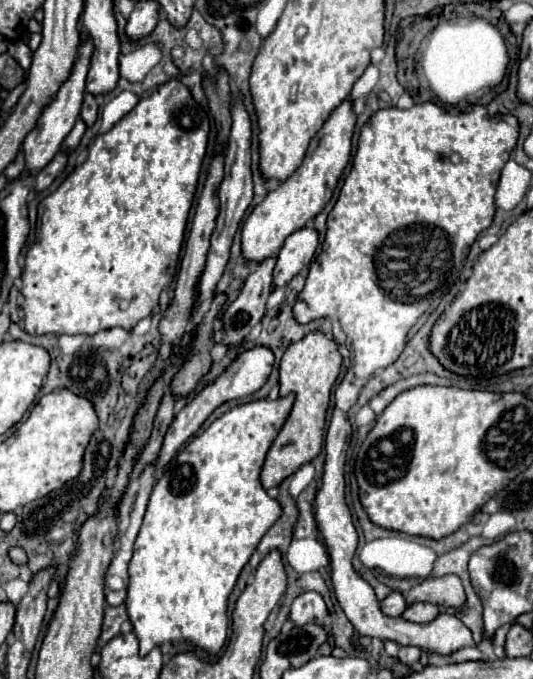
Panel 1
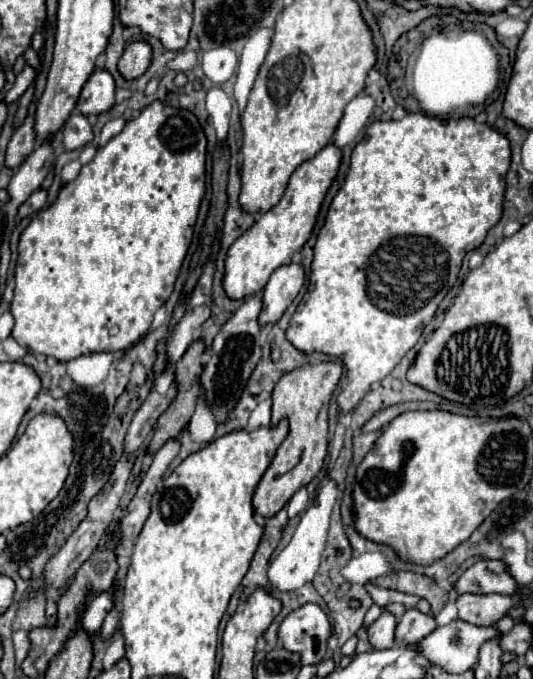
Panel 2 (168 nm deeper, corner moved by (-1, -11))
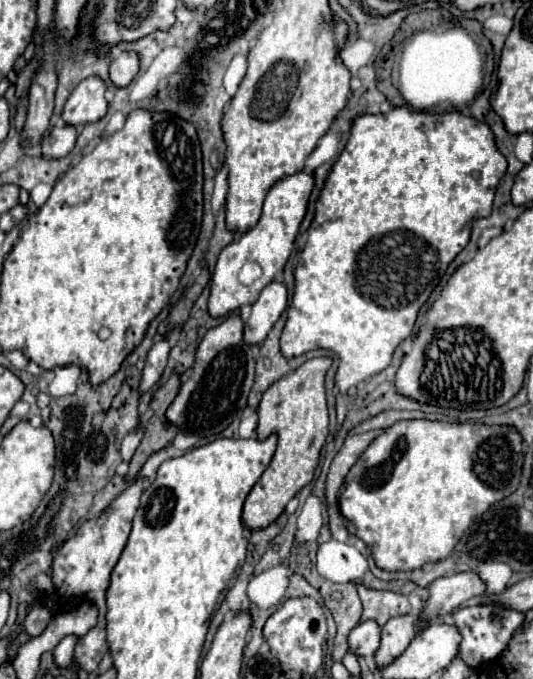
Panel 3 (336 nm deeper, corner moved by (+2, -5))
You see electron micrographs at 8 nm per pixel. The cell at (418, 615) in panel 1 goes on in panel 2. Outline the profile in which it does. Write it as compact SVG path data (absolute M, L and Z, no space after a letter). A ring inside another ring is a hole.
M407 609L395 629L397 645L415 645L435 631L435 619L431 615L423 615L417 609Z

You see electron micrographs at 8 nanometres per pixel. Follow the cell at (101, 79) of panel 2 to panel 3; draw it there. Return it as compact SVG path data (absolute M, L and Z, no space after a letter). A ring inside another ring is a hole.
M86 77L68 97L62 119L68 125L86 125L102 119L108 111L104 93L106 85L100 77Z

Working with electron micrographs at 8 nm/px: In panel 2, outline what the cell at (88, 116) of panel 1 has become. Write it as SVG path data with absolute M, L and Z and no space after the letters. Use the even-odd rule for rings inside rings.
M77 113L65 121L65 125L61 129L61 143L63 143L65 151L85 147L91 139L93 139L93 129L85 115Z

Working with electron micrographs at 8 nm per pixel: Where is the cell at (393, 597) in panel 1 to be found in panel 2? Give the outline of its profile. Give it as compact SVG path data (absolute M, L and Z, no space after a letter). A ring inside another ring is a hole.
M387 611L381 613L381 617L367 629L367 637L373 649L389 649L393 647L393 633L395 633L395 617Z

